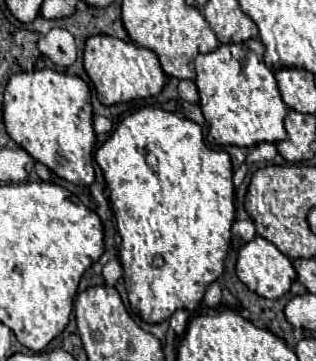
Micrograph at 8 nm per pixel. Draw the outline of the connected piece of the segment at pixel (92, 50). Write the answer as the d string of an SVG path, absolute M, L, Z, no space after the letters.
M90 36L84 50L84 68L98 92L98 100L106 106L118 102L130 102L136 98L148 98L162 92L166 74L158 62L158 56L142 46L124 42L112 36Z

